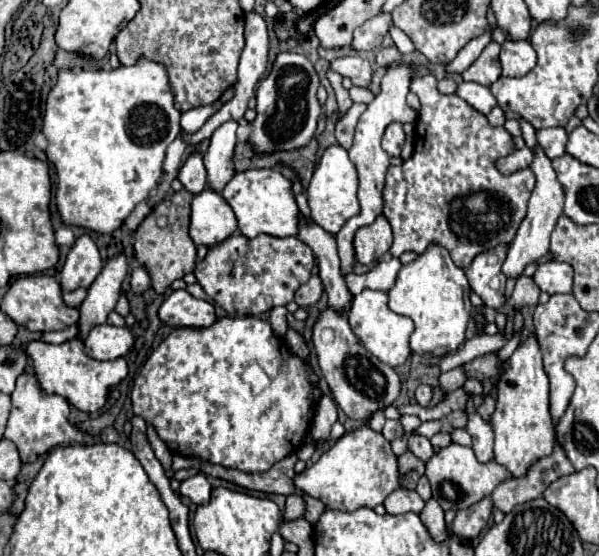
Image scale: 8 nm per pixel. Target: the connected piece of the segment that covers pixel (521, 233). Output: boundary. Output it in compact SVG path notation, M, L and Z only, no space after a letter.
M535 145L533 155L535 157L533 157L533 163L529 165L529 169L535 173L535 179L537 181L535 181L535 189L533 189L531 199L529 199L527 217L519 225L517 235L511 241L507 259L503 263L503 273L507 277L519 277L529 263L533 263L533 261L537 261L537 259L541 259L543 255L549 253L549 237L551 237L551 231L555 229L555 223L557 223L559 215L563 213L563 187L559 185L559 181L555 177L555 169L551 165L551 159L545 155L545 151L539 145Z

